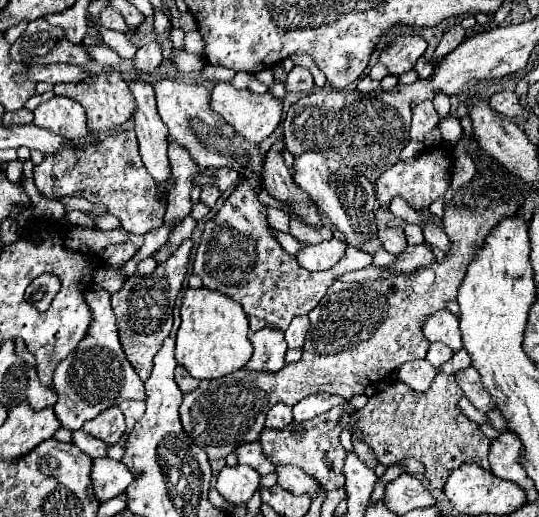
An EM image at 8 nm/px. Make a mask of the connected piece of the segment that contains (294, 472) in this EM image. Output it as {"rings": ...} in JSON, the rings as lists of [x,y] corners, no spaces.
{"rings":[[[277,467],[277,475],[279,481],[277,485],[281,485],[283,489],[295,493],[295,495],[309,495],[311,499],[317,497],[317,493],[323,489],[313,477],[307,477],[307,473],[303,473],[299,467]]]}

